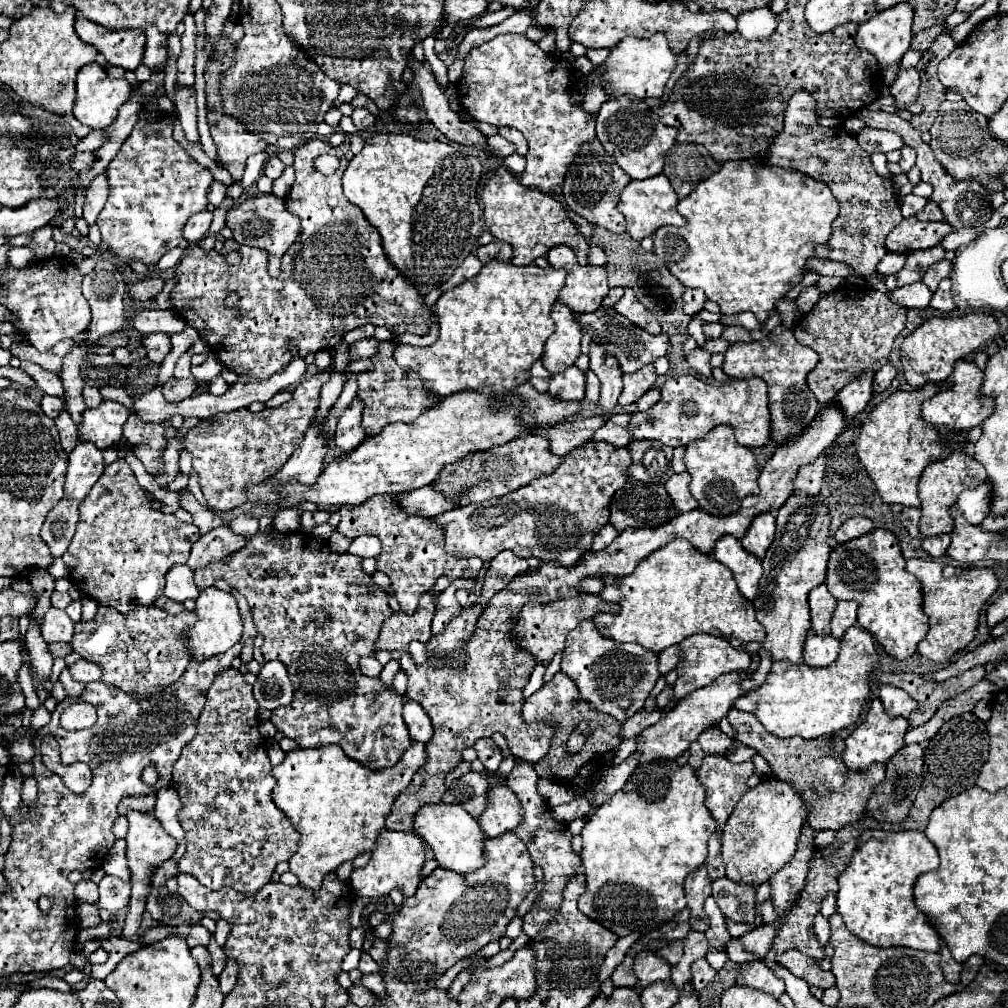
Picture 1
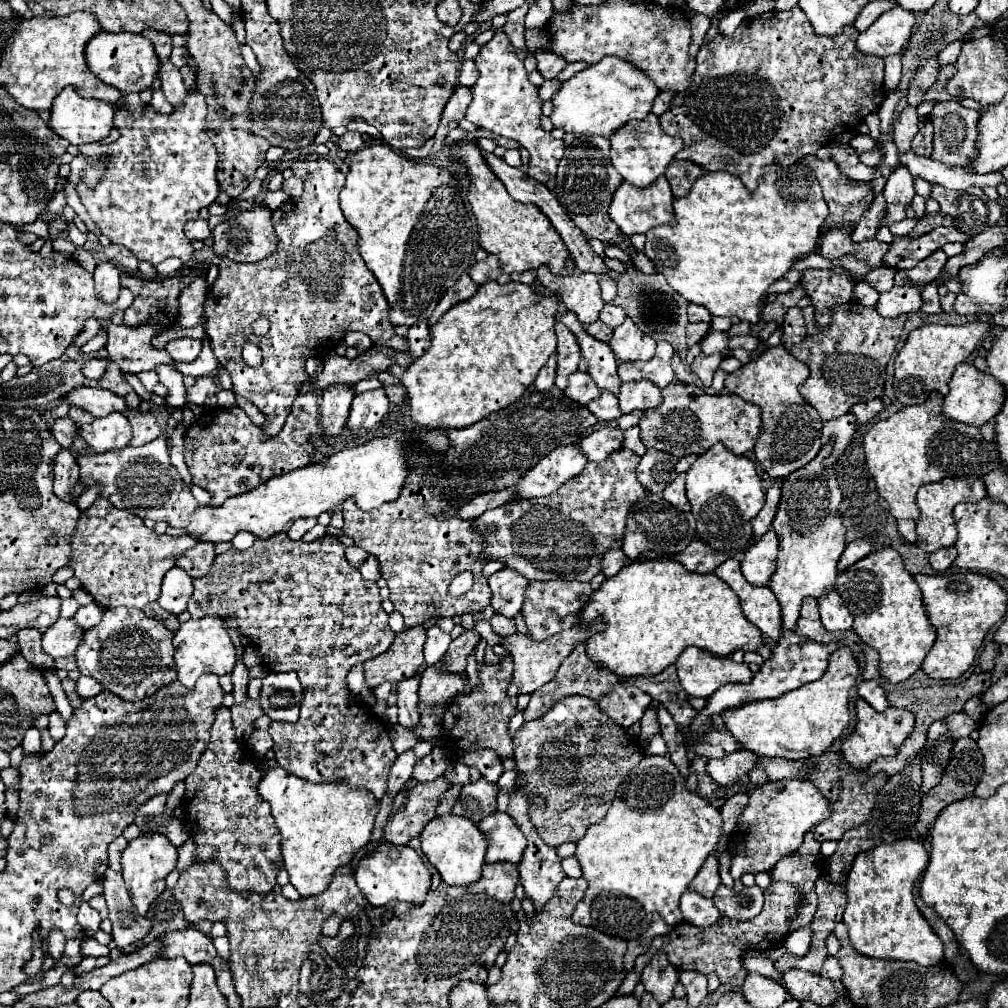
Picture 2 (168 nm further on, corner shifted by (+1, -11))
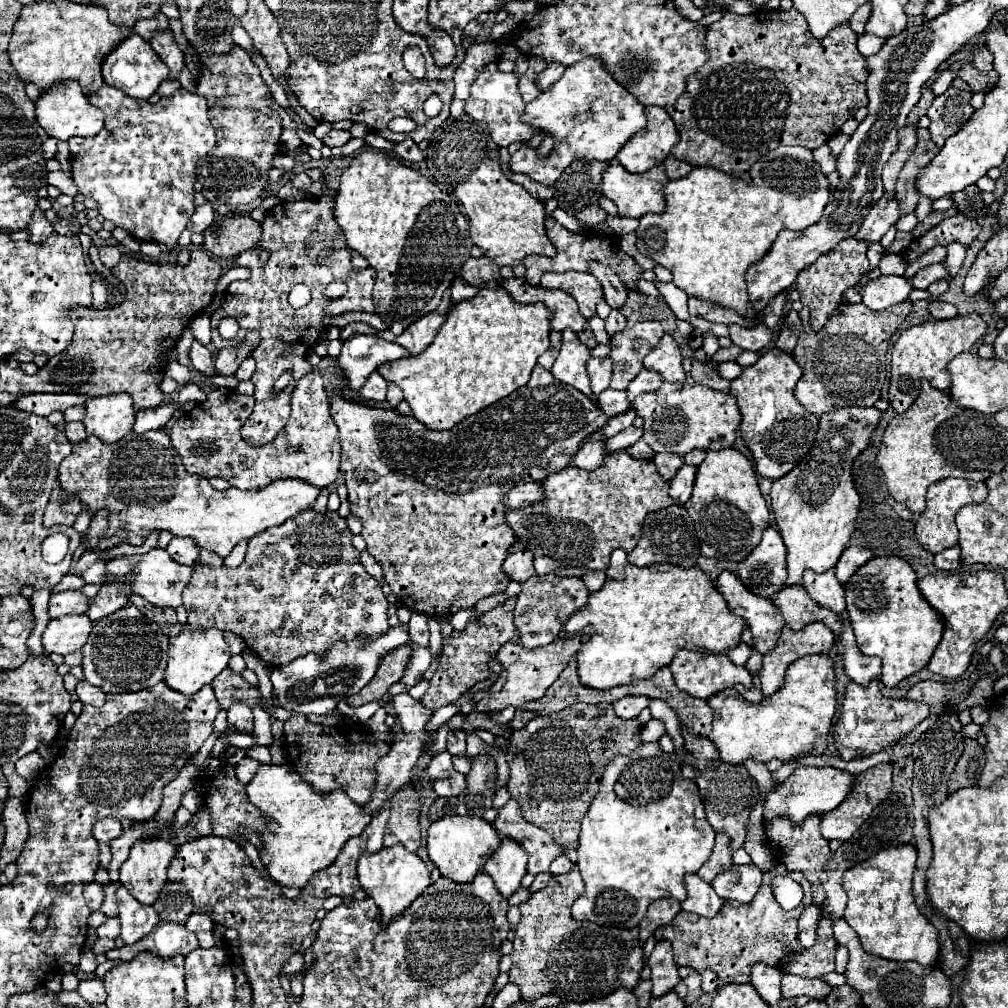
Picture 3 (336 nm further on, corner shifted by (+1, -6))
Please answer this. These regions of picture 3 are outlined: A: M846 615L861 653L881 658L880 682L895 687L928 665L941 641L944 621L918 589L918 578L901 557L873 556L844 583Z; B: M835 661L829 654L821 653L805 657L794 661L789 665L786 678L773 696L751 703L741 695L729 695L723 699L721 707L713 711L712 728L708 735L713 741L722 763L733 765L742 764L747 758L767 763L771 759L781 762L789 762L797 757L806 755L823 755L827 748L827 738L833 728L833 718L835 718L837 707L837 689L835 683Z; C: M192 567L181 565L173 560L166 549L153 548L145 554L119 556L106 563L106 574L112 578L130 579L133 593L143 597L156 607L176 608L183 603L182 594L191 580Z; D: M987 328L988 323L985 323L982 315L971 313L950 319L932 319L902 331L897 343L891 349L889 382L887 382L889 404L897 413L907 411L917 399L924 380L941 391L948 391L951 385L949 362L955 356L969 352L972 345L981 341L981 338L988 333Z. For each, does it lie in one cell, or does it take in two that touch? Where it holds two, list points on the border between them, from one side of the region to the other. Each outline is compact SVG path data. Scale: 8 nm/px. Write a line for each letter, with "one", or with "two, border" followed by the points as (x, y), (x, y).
A: one
B: one
C: one
D: one

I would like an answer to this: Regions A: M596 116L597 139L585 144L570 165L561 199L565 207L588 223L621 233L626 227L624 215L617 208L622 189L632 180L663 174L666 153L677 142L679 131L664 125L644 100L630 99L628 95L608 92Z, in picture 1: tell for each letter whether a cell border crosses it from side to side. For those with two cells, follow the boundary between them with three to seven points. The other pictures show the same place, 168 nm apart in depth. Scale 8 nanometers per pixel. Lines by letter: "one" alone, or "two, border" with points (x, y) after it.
A: two, border (598, 138), (611, 158), (632, 179)

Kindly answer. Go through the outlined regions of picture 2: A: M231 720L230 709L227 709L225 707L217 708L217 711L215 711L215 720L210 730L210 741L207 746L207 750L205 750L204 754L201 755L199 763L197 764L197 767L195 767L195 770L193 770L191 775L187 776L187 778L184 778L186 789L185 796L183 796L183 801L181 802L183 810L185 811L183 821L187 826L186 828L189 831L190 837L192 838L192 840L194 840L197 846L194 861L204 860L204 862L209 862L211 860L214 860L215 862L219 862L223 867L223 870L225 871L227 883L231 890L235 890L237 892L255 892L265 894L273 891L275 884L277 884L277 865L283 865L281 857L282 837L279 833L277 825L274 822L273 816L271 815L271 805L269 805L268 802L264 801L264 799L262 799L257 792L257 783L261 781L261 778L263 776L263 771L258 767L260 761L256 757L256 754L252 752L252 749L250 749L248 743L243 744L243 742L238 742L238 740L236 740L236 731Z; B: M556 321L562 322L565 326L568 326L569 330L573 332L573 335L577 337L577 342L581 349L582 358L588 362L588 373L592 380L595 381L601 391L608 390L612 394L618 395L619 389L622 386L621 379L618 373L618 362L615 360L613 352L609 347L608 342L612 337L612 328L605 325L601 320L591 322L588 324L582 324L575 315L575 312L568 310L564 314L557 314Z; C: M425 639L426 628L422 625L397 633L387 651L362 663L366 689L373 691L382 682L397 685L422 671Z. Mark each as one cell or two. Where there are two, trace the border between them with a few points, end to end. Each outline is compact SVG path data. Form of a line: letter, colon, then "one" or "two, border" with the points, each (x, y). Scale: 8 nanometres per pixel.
A: one
B: two, border (583, 324), (582, 327), (590, 335), (607, 343)
C: one

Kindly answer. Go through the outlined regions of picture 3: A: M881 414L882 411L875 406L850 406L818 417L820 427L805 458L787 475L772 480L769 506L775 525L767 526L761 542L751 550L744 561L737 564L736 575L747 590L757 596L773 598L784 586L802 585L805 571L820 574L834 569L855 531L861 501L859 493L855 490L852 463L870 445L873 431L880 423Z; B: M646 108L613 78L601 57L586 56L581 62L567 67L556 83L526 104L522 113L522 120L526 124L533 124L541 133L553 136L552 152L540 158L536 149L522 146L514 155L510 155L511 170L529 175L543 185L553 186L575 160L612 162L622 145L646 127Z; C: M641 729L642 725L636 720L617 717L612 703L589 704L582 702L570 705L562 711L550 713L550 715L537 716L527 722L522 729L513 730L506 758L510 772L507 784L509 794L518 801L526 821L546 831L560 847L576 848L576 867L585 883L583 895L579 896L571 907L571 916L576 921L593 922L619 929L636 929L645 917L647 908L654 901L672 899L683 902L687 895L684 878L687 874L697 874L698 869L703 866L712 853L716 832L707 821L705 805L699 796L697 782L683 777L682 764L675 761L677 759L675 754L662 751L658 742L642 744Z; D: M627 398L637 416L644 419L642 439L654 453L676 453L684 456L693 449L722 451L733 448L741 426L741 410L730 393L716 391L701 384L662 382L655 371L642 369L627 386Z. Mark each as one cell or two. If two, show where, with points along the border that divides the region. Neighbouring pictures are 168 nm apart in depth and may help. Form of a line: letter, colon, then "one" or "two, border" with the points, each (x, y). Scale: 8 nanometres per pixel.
A: two, border (775, 525), (785, 548), (786, 579), (783, 583), (784, 585)
B: one
C: two, border (641, 744), (627, 754), (614, 757), (605, 766), (596, 795), (580, 821), (577, 847)
D: two, border (662, 382), (655, 390), (639, 394), (632, 401), (632, 404)

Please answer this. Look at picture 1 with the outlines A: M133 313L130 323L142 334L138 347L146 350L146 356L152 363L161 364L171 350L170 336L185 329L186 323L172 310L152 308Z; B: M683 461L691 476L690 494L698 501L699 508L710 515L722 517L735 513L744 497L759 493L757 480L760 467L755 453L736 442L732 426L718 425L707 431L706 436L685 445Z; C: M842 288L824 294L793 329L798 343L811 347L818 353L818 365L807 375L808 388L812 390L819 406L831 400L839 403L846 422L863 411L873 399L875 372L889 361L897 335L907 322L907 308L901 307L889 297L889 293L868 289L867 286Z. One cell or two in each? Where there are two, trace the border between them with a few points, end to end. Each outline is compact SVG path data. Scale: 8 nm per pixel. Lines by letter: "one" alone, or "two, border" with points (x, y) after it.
A: two, border (142, 334), (159, 331), (165, 332), (169, 336)
B: one
C: two, border (875, 371), (872, 369), (865, 370), (848, 382), (834, 398)

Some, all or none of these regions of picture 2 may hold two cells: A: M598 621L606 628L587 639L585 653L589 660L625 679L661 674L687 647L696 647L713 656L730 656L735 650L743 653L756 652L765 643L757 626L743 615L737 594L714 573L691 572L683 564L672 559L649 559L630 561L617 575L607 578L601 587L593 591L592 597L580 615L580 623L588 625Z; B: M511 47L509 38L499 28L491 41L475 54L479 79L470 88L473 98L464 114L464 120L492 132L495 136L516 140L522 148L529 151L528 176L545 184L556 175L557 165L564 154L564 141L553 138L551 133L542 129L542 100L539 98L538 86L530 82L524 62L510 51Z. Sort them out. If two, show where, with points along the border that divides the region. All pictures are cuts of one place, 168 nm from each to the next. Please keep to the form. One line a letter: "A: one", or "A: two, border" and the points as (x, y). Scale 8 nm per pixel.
A: one
B: one

